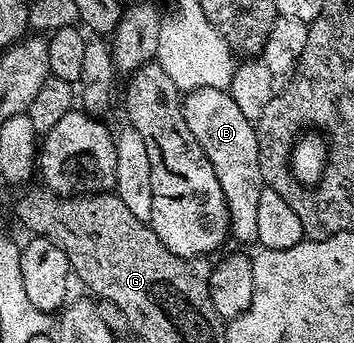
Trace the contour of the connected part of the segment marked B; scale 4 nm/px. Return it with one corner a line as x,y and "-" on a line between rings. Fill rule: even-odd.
198,88
182,97
185,122
189,122
189,130
193,130
193,138
205,150
209,162
213,166
213,174
217,174
217,182
221,182
221,194
225,194
225,202
231,219
230,235
241,243
257,241
257,205
265,187
261,178
261,162
257,154
257,134
255,125
245,114
241,114
241,106
233,102
230,91
221,88

